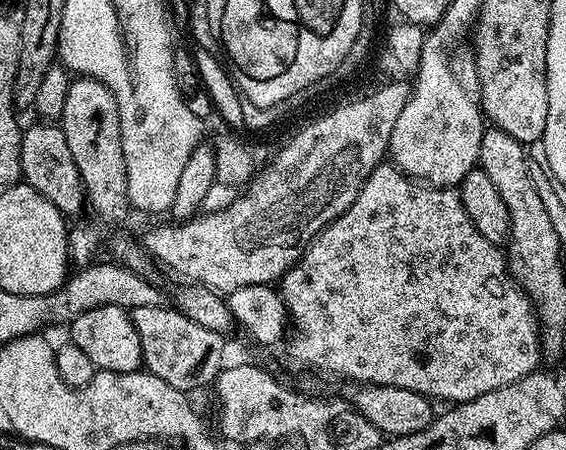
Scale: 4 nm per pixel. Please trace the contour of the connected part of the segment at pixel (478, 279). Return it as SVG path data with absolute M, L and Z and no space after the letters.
M391 161L380 162L379 166L373 169L373 173L369 173L353 205L349 205L349 209L345 209L341 217L332 221L303 248L303 255L284 273L277 290L283 298L283 304L287 306L289 323L293 328L285 343L287 355L291 358L292 365L300 367L303 371L320 371L323 375L352 379L350 382L355 385L372 383L413 389L432 401L444 399L444 404L454 405L473 401L493 389L501 389L501 385L509 385L521 377L530 375L540 366L539 316L535 313L531 298L519 288L519 284L511 275L504 252L496 244L485 241L481 233L477 233L477 225L469 221L469 213L465 213L465 205L461 205L458 190L433 187L426 182L416 181L403 174Z

